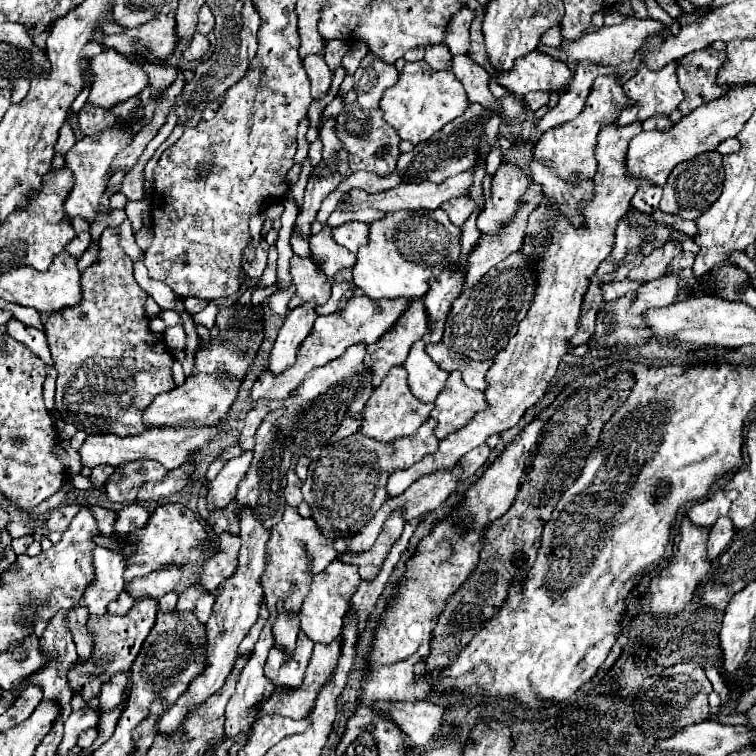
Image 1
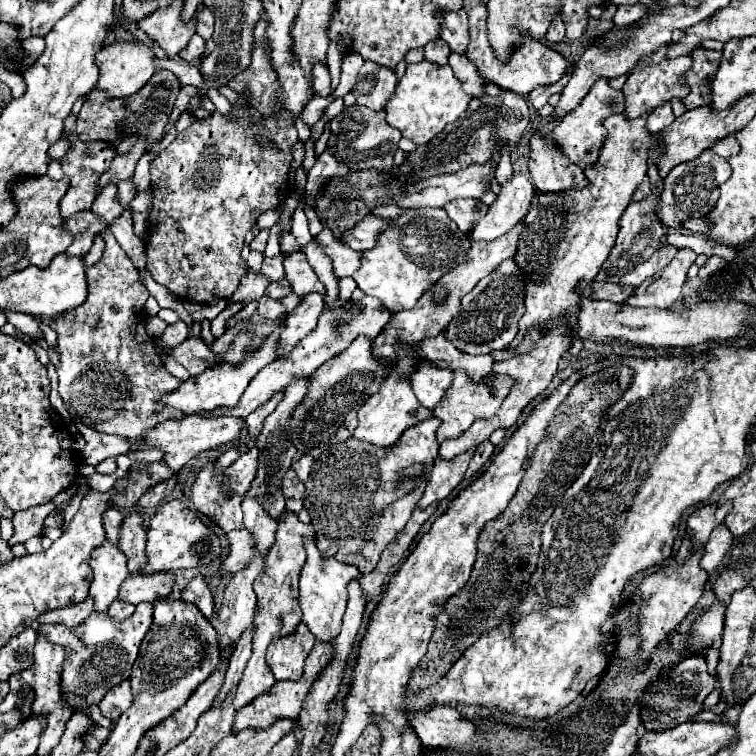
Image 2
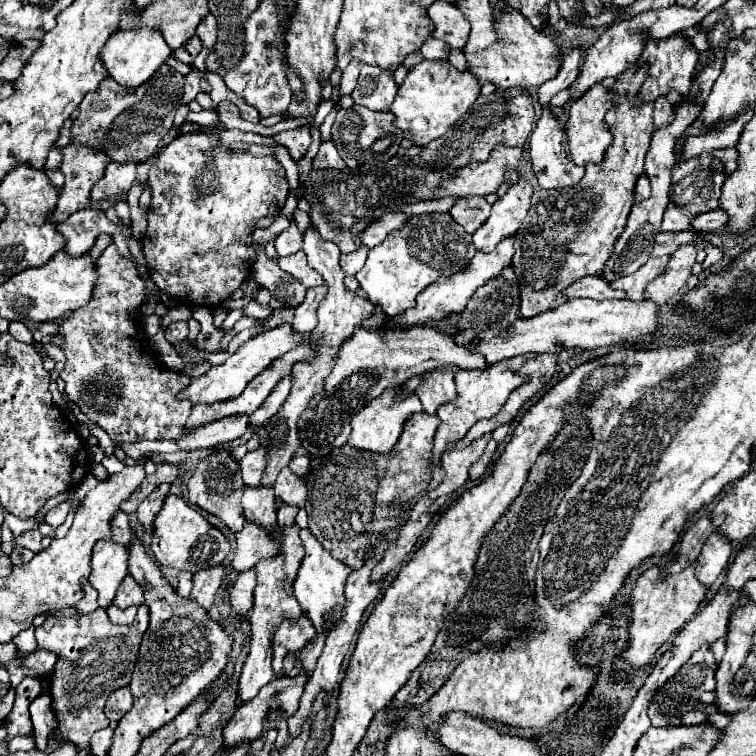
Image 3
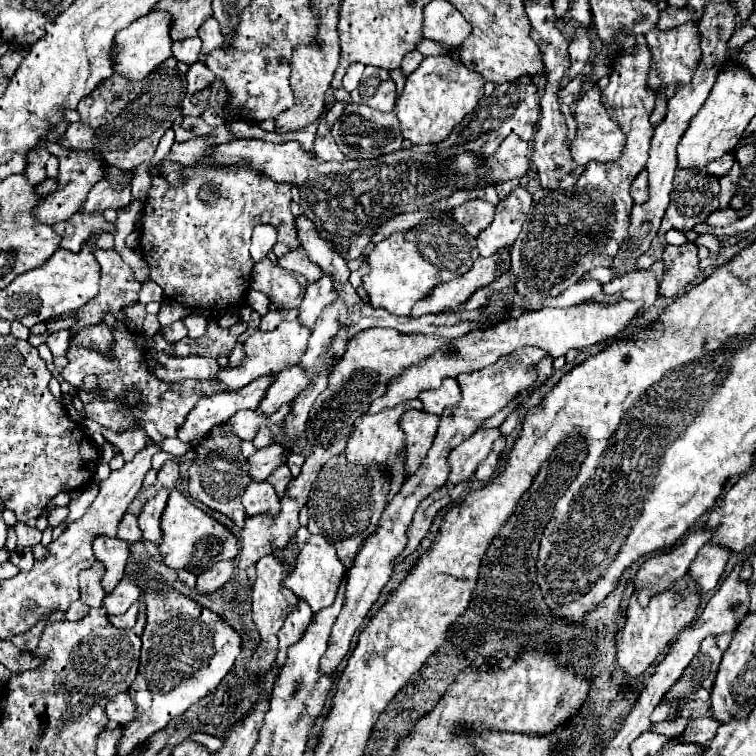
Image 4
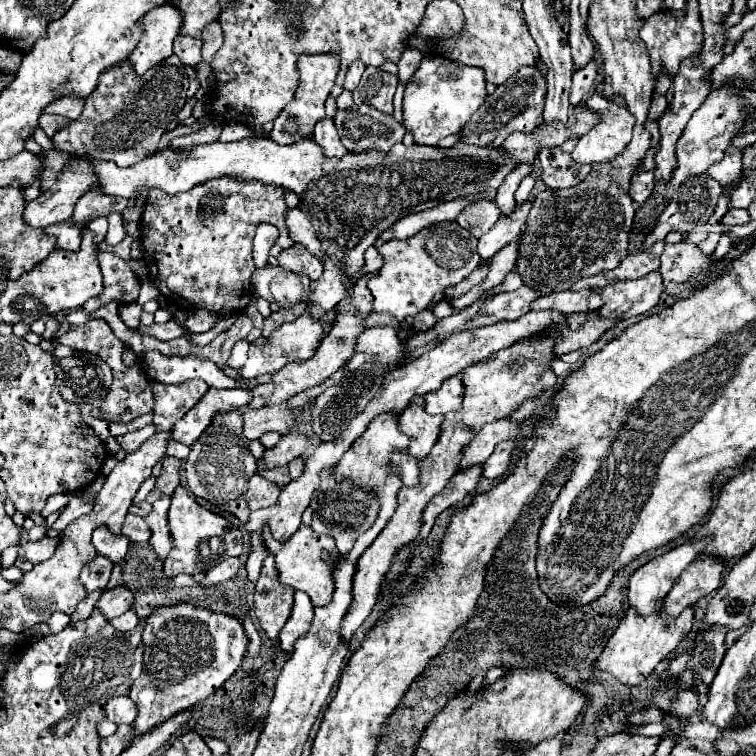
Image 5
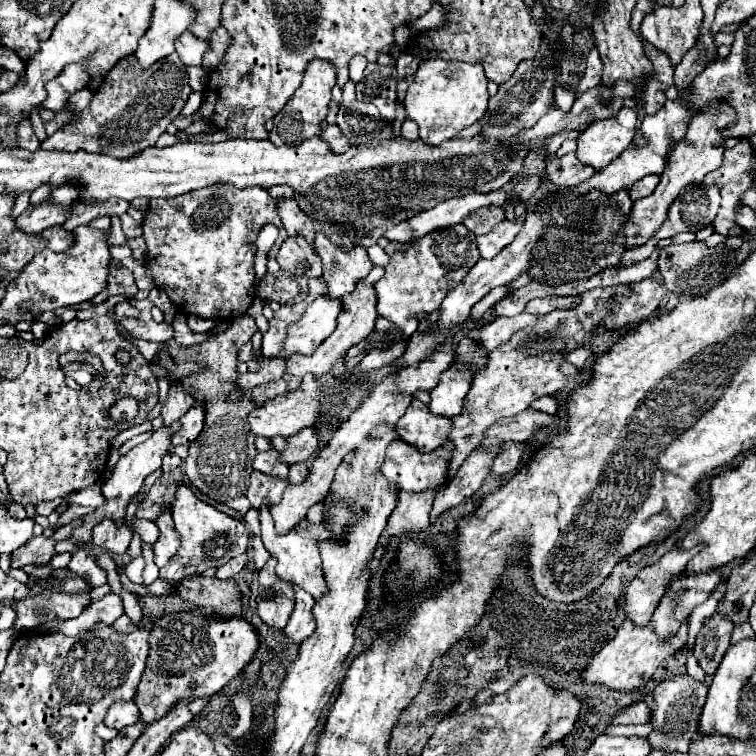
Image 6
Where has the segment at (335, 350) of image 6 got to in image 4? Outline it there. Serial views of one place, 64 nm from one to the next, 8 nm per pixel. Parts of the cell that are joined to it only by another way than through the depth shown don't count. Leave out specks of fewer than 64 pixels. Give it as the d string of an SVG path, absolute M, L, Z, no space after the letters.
M298 366L284 368L284 372L278 372L264 400L260 402L258 412L264 412L264 416L274 414L282 404L288 404L296 394L304 390L304 380L306 372L302 372Z

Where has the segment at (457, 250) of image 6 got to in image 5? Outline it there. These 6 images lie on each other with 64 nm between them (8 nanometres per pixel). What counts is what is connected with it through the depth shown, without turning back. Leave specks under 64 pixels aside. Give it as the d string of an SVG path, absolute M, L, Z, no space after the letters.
M456 222L424 228L424 232L418 232L408 240L384 242L378 252L384 258L384 264L378 274L368 280L368 288L374 296L374 310L388 310L400 322L404 322L406 316L432 308L442 298L444 288L464 280L480 262L476 238Z

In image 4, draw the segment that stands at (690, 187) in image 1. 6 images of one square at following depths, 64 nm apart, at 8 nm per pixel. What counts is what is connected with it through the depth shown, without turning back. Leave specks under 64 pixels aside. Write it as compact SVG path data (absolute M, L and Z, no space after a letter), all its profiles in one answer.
M678 168L676 184L672 188L672 200L664 214L660 234L666 234L670 226L682 232L692 230L696 224L704 222L708 214L718 208L718 194L718 178L706 172L706 168L698 168L696 172Z

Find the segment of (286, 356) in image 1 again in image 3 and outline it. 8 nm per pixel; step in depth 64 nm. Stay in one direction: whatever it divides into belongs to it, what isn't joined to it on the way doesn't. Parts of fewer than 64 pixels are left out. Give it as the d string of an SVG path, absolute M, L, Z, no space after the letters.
M324 284L316 286L316 288L310 288L306 292L304 302L294 308L294 318L292 318L292 330L294 332L310 334L316 328L316 324L318 324L316 312L318 312L318 306L320 306L320 302L322 302L324 296L326 296Z

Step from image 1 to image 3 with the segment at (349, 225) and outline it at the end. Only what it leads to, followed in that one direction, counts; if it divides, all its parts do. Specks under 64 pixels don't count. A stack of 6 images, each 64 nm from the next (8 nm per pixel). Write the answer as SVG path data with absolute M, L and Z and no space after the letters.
M388 212L386 216L380 216L372 224L368 224L368 228L364 228L364 232L360 234L360 244L366 248L378 246L392 230L402 228L408 218L410 218L408 214L392 214L392 212Z

